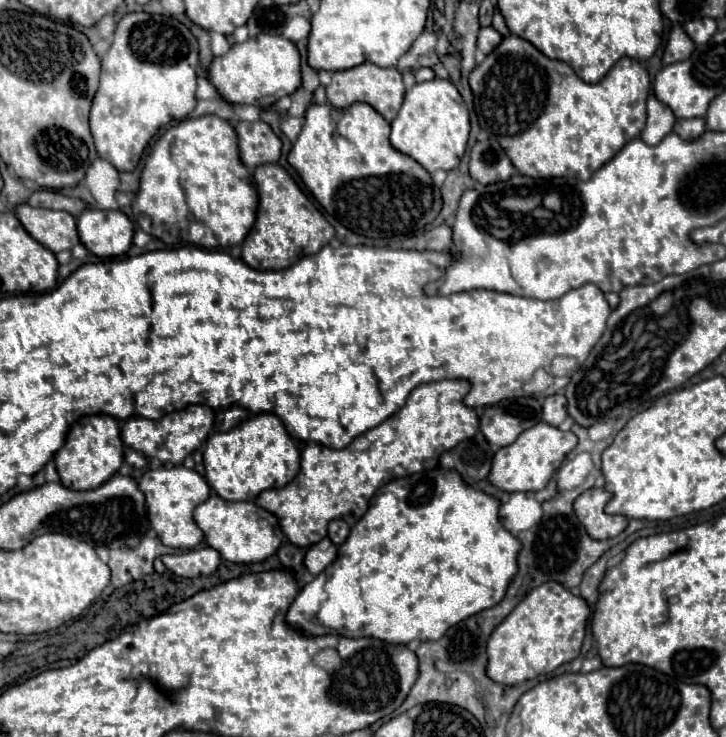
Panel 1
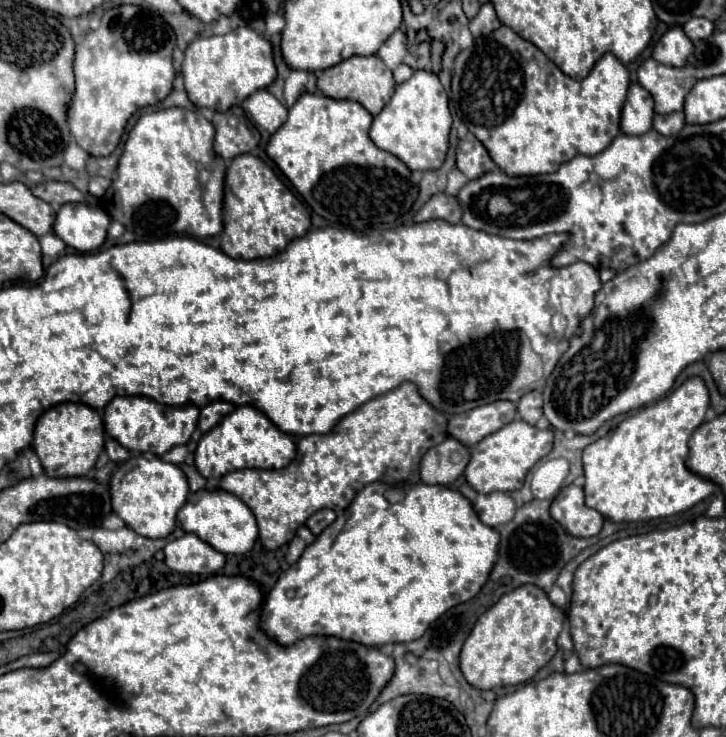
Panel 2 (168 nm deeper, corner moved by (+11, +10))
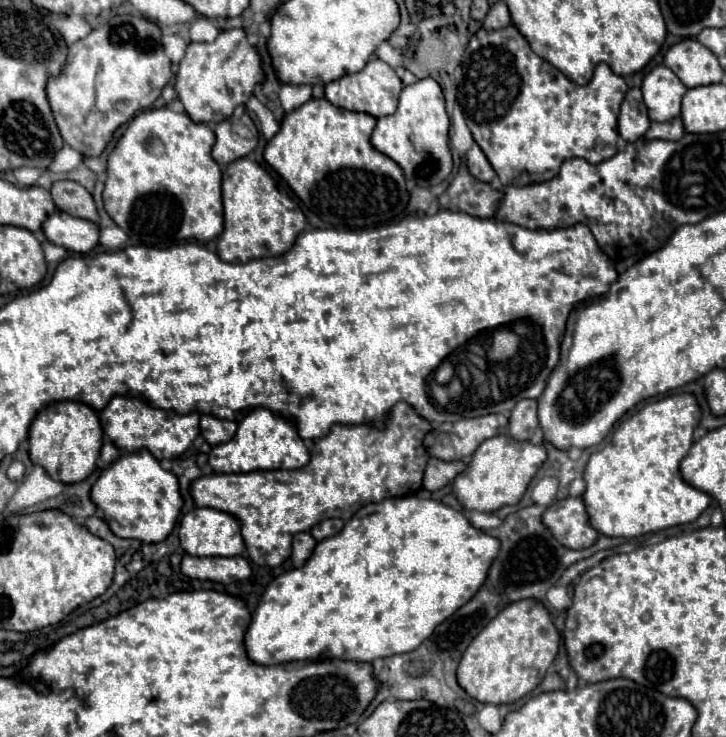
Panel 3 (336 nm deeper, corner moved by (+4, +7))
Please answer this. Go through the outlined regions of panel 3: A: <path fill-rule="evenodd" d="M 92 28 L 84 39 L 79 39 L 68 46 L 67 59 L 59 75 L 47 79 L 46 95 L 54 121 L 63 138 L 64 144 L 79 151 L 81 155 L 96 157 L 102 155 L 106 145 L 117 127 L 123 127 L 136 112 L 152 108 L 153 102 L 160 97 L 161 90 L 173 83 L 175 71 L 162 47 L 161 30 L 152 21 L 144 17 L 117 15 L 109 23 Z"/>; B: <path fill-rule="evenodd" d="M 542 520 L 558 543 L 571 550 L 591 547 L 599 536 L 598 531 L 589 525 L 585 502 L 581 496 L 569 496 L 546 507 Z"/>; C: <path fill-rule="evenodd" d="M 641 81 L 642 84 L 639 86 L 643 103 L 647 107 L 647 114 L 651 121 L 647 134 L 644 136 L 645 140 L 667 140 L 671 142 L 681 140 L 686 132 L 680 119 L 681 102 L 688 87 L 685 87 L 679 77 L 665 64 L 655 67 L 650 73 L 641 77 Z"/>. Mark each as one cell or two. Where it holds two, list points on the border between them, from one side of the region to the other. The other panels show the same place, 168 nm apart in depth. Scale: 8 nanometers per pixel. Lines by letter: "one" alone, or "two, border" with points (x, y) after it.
A: one
B: one
C: two, border (679, 117), (664, 121), (653, 120), (651, 122)

